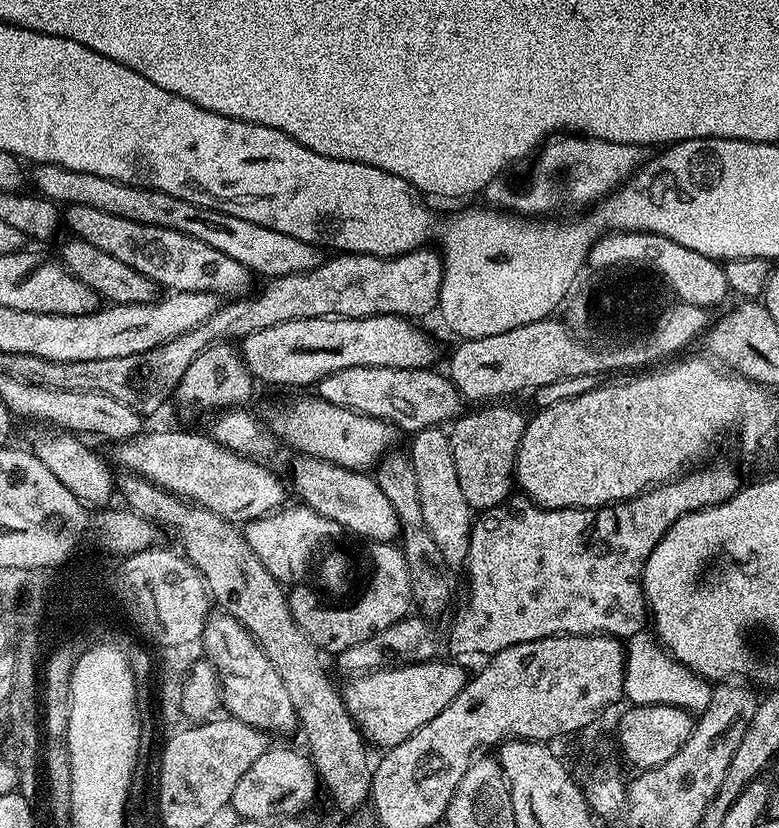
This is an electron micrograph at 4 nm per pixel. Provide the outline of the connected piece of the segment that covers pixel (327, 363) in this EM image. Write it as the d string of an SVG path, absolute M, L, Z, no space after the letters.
M319 316L318 318L298 318L290 322L278 322L276 326L266 326L254 330L249 336L239 341L238 351L244 357L244 365L257 381L265 380L268 384L293 384L300 388L303 384L315 385L323 376L334 374L338 370L346 370L354 366L386 366L387 368L432 368L436 360L436 344L420 328L415 328L411 319L402 316Z

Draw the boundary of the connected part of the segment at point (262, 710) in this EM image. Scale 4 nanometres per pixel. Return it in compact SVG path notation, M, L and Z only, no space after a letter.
M225 612L213 613L204 626L201 645L205 657L219 675L221 703L231 717L239 719L270 734L297 729L296 711L286 684L279 671L253 635L236 619Z

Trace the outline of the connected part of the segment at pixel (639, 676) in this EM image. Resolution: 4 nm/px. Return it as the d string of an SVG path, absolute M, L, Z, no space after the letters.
M641 630L634 636L627 637L626 651L624 654L624 693L623 695L633 705L638 704L665 704L666 706L678 707L686 713L699 714L706 710L711 700L713 685L696 672L691 672L685 664L675 660L672 653L656 639L655 635Z

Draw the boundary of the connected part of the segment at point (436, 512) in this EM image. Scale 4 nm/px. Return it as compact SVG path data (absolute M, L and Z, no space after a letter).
M443 427L424 428L411 437L410 457L418 484L418 500L421 502L423 521L442 550L442 558L449 569L463 569L468 558L468 539L472 533L474 509L462 495L458 483L458 470L454 470L454 454L450 454L448 432Z

